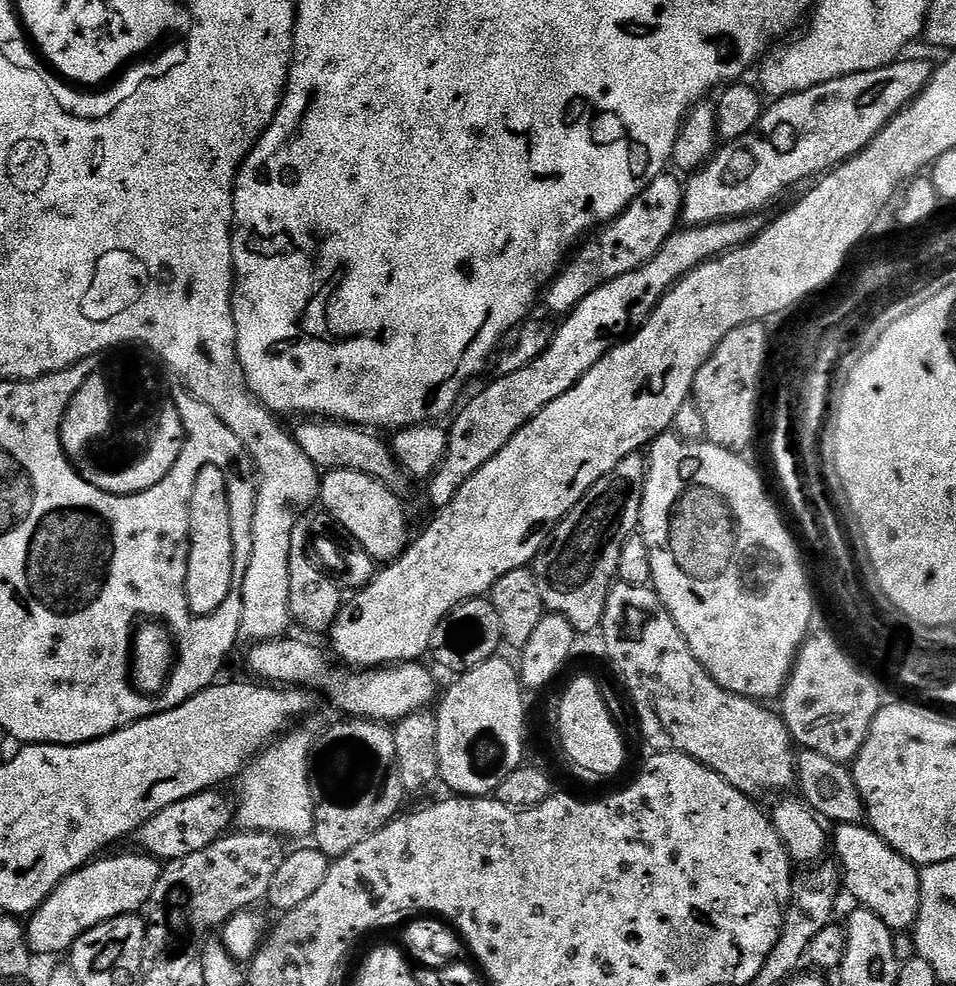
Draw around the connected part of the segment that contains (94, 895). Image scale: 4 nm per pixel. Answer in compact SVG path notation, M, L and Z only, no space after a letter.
M140 850L135 851L124 852L121 856L105 855L103 858L97 858L85 864L83 868L67 876L52 891L50 898L46 898L46 902L42 902L42 906L38 906L38 910L27 917L28 947L32 949L33 953L40 955L41 952L44 956L52 956L55 952L67 953L71 949L72 943L82 934L86 934L86 930L119 916L131 916L139 913L147 904L150 894L154 891L154 886L158 883L162 864L155 856L147 855Z

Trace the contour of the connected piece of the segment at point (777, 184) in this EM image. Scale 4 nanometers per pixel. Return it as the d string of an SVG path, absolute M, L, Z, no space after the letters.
M897 59L873 72L834 78L805 92L795 92L792 96L772 100L760 115L754 130L742 134L742 138L727 141L704 167L695 169L689 175L692 177L684 184L683 223L688 226L713 224L715 220L730 220L759 213L764 210L760 208L778 199L784 188L792 188L803 180L811 181L837 164L857 156L928 85L932 77L933 61L904 59Z

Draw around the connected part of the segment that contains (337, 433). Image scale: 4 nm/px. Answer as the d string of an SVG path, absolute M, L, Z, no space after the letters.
M304 418L301 421L294 428L296 441L298 446L302 446L306 458L313 460L317 468L354 470L389 486L395 485L395 480L402 476L400 463L393 456L389 441L383 440L379 431L358 424L345 424L343 420Z

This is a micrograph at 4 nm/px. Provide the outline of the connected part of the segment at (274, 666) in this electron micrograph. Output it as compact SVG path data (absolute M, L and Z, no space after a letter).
M288 639L262 640L249 647L252 649L248 652L248 668L254 675L261 676L256 678L276 686L299 686L317 693L325 692L329 702L344 711L341 713L352 718L381 722L395 722L415 712L423 712L431 705L428 703L432 699L437 699L436 684L432 681L433 669L423 668L423 663L353 670L339 663L331 664L327 651L324 653L304 640Z

